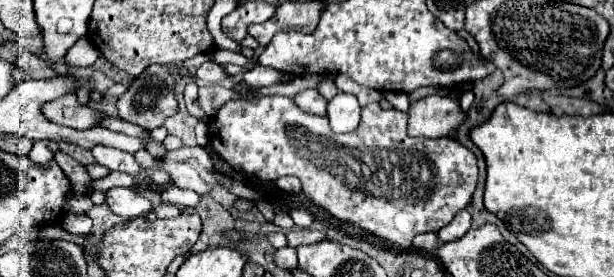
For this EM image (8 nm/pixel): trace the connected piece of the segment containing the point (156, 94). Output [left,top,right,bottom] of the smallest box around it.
[116,54,210,130]

